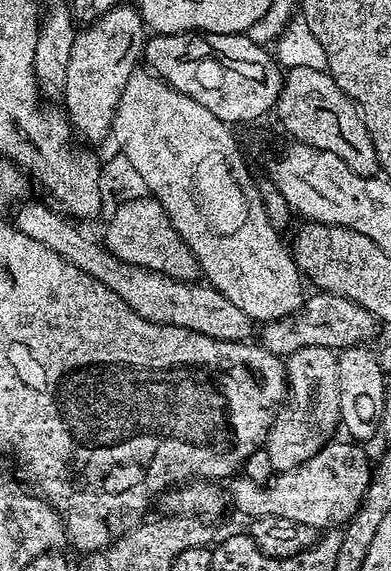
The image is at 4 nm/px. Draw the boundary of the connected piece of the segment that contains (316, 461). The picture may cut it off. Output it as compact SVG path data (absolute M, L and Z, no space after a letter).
M329 442L304 464L289 471L278 472L265 485L246 477L232 478L229 483L230 502L232 499L236 509L246 517L280 515L289 517L289 521L301 521L317 529L335 529L347 524L357 513L369 489L373 463L367 460L358 442L337 442Z

